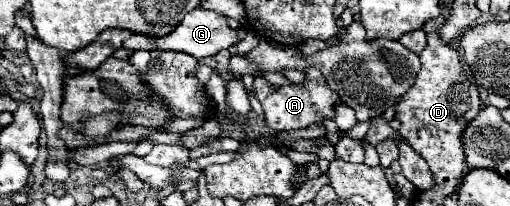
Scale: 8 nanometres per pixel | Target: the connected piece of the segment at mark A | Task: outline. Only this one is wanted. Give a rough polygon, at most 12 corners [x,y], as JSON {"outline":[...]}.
{"outline":[[318,69],[302,85],[254,79],[254,97],[276,131],[334,117],[340,97]]}

